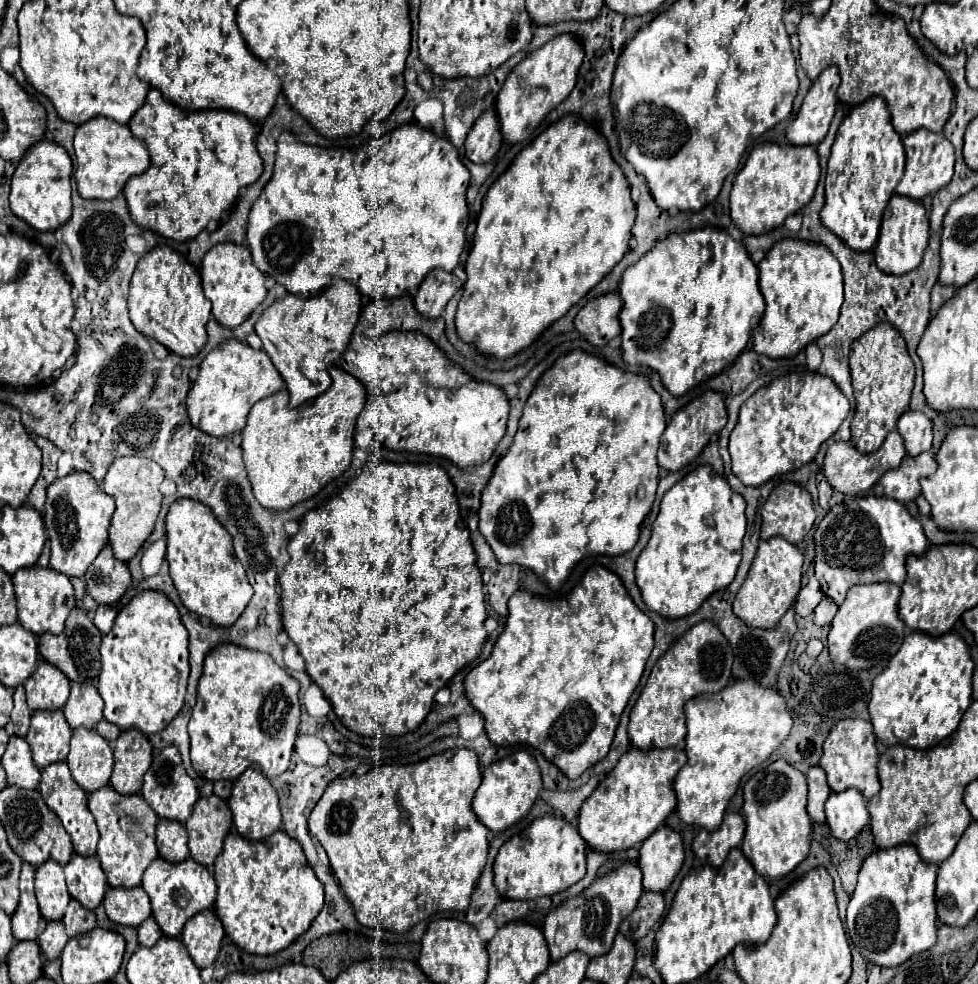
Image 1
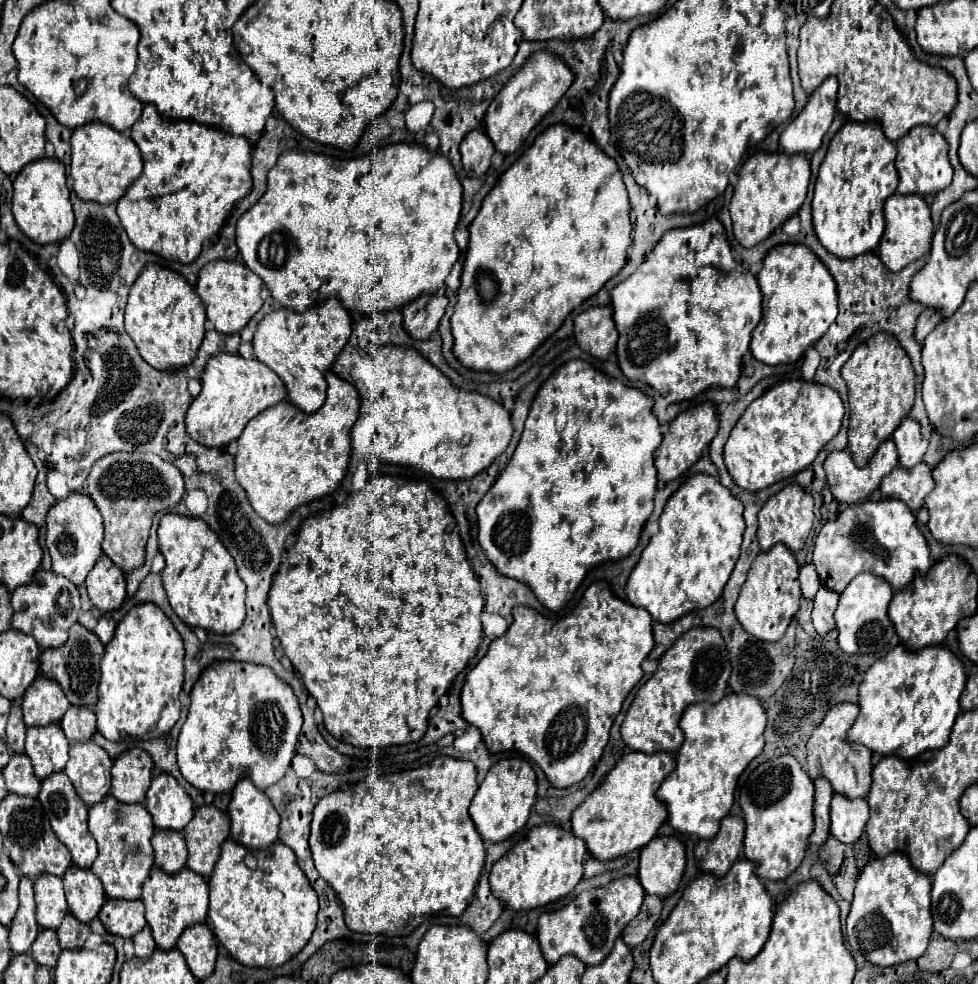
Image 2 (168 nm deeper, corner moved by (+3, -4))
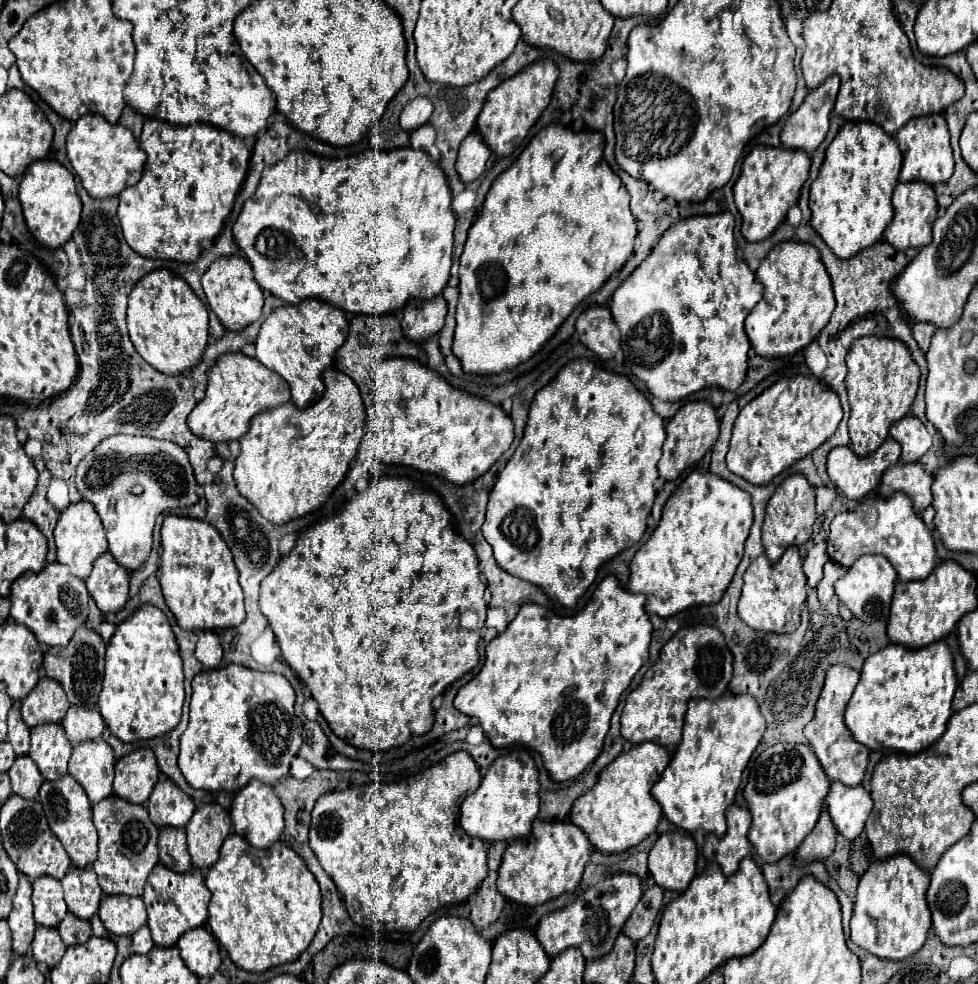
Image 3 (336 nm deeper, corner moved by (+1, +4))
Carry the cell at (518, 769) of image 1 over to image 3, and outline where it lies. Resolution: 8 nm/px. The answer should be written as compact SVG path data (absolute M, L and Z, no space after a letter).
M523 748L499 756L485 772L481 786L461 804L461 826L469 836L477 836L485 842L497 840L527 840L531 836L531 824L539 814L539 782L537 768L531 754Z

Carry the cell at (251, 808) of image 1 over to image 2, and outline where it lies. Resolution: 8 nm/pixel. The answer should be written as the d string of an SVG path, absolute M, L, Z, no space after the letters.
M243 778L233 788L231 796L233 798L227 808L229 818L231 818L231 840L235 840L237 844L243 844L245 848L253 848L253 850L261 850L261 848L271 846L279 836L279 814L275 812L267 794L263 790L255 788L255 784L251 780Z

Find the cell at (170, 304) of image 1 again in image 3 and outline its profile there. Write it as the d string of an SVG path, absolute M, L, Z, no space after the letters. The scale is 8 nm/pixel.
M155 270L143 276L129 294L127 308L129 336L139 356L155 370L175 376L199 364L209 340L209 310L191 286L169 270Z

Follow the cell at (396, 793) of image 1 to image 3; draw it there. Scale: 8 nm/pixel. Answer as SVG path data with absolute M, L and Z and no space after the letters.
M455 752L409 780L351 785L343 792L329 792L317 800L309 844L343 894L345 908L356 924L369 927L382 923L386 931L413 932L439 906L461 904L477 890L477 884L487 876L487 848L481 838L471 838L461 828L459 806L479 782L481 774L475 760L467 752Z

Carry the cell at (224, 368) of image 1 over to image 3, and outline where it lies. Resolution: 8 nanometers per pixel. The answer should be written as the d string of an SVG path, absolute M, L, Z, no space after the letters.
M243 352L219 356L215 366L207 372L207 376L209 384L205 398L193 408L193 412L187 418L187 424L191 432L209 442L239 440L243 432L249 432L253 416L277 408L289 402L291 398L289 384L279 374L265 368L259 360L245 356Z

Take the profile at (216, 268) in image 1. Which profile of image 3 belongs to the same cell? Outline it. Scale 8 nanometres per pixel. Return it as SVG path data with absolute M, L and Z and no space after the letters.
M243 256L217 258L207 268L207 272L203 274L203 280L201 282L203 282L203 290L205 290L205 296L207 296L209 308L215 312L215 316L219 318L219 322L227 330L239 332L239 330L247 328L249 324L253 324L261 316L263 290L255 282L253 268L251 268L251 264L249 264L247 258L243 258Z

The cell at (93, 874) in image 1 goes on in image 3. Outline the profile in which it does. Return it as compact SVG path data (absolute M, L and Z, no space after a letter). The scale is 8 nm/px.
M71 866L65 878L61 880L65 890L65 902L71 914L81 920L89 920L99 910L101 888L93 868L75 868Z

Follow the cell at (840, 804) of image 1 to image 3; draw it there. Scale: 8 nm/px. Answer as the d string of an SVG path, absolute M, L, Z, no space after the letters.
M831 782L829 794L825 796L825 806L835 830L853 840L861 834L865 820L871 814L873 800L863 786L851 788L841 782Z

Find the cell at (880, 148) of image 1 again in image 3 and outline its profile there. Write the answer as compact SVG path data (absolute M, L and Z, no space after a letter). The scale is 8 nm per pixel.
M847 122L839 130L809 190L811 224L835 256L855 256L881 240L893 218L891 194L897 186L899 168L901 150L895 138L881 126L871 122Z

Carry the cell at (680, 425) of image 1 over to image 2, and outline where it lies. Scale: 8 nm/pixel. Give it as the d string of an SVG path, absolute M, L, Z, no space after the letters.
M701 402L701 404L691 406L689 410L681 412L681 414L669 424L667 434L663 436L663 442L661 442L661 446L655 450L655 456L653 456L659 480L663 480L663 482L675 480L675 478L679 478L689 466L693 466L693 464L701 458L703 448L709 446L711 440L715 438L717 428L719 428L717 408L715 408L715 404L711 404L711 402Z

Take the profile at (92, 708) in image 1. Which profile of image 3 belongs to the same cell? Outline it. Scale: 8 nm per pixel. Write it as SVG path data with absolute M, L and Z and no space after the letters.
M71 706L63 720L63 728L69 742L75 746L87 740L97 740L105 730L105 720L99 710Z

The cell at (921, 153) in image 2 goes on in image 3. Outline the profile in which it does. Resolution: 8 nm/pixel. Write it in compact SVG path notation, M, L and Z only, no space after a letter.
M929 114L911 118L901 130L895 134L895 142L903 152L903 166L899 174L899 182L913 182L921 180L927 184L947 182L953 174L953 148L949 144L949 128L941 114Z

